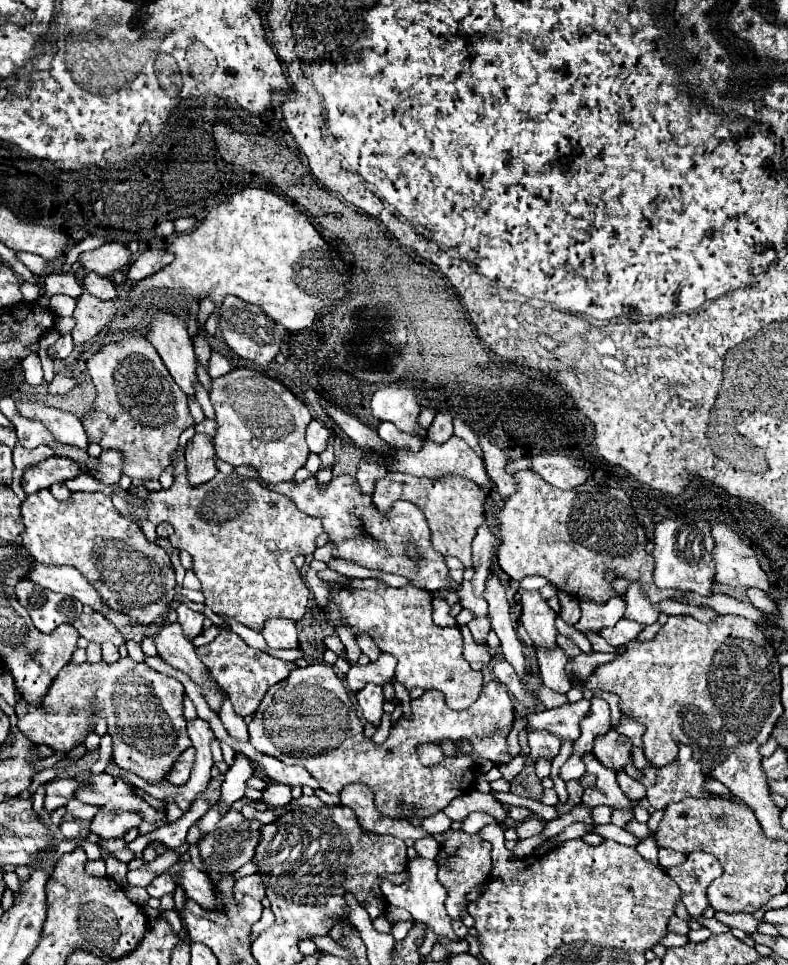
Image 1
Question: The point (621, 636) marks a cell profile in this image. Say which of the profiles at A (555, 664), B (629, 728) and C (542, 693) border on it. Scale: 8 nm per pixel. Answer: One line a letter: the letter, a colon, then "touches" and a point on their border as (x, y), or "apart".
A: apart
B: apart
C: apart

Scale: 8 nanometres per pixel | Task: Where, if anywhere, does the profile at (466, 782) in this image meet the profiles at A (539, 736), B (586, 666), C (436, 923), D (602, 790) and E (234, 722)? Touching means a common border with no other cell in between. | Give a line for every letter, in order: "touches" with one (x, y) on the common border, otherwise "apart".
A: apart
B: apart
C: apart
D: apart
E: touches (248, 733)

